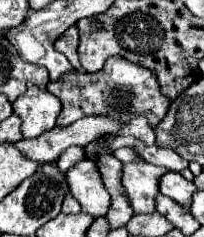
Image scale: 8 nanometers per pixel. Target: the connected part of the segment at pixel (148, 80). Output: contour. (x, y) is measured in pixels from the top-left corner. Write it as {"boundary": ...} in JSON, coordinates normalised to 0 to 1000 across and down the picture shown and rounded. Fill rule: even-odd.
{"boundary":[[[583,236],[534,245],[485,304],[456,312],[358,304],[309,321],[299,346],[240,346],[230,380],[270,397],[309,439],[309,464],[279,498],[279,532],[338,532],[377,498],[446,489],[446,481],[525,481],[593,515],[632,515],[672,481],[711,481],[730,523],[770,532],[838,439],[828,414],[789,405],[770,321],[740,295],[711,295],[701,278],[672,278]]]}

